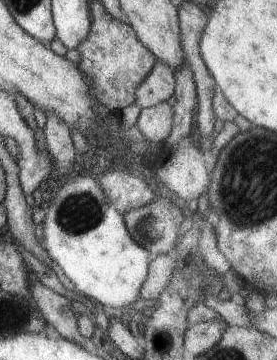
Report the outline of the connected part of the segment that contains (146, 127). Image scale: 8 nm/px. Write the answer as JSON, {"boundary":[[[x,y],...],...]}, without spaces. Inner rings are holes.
{"boundary":[[[167,102],[141,108],[136,125],[148,143],[163,143],[172,128],[173,112],[172,106]]]}

